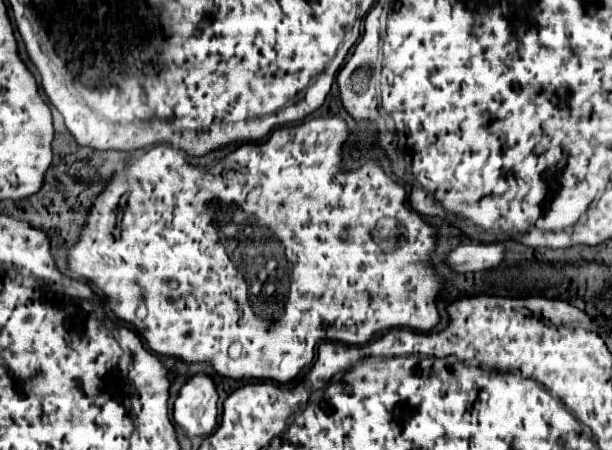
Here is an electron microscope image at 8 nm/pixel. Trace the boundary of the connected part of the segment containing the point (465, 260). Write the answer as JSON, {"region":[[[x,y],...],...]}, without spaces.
{"region":[[[475,243],[455,247],[447,257],[447,265],[457,273],[467,273],[467,271],[493,269],[503,259],[505,259],[505,247],[501,243]]]}

